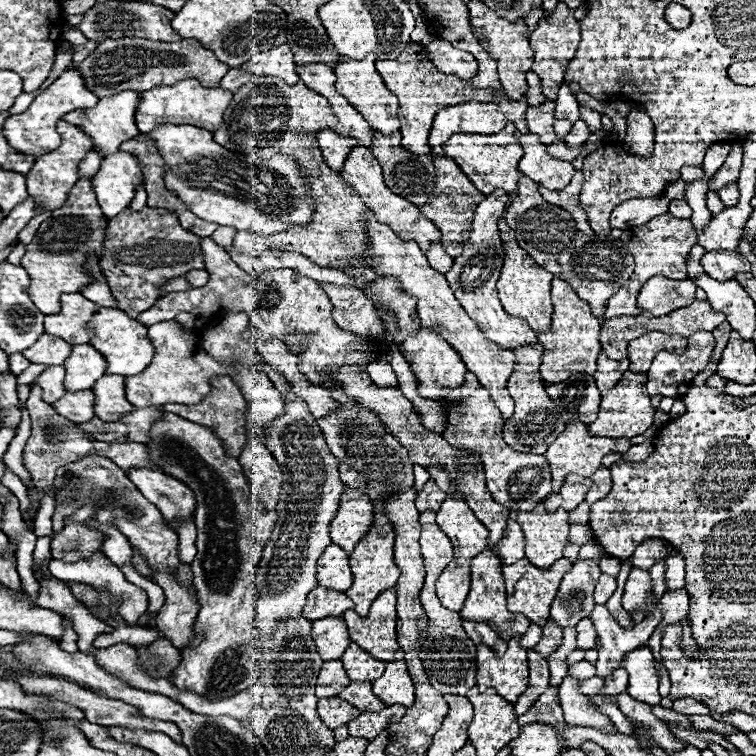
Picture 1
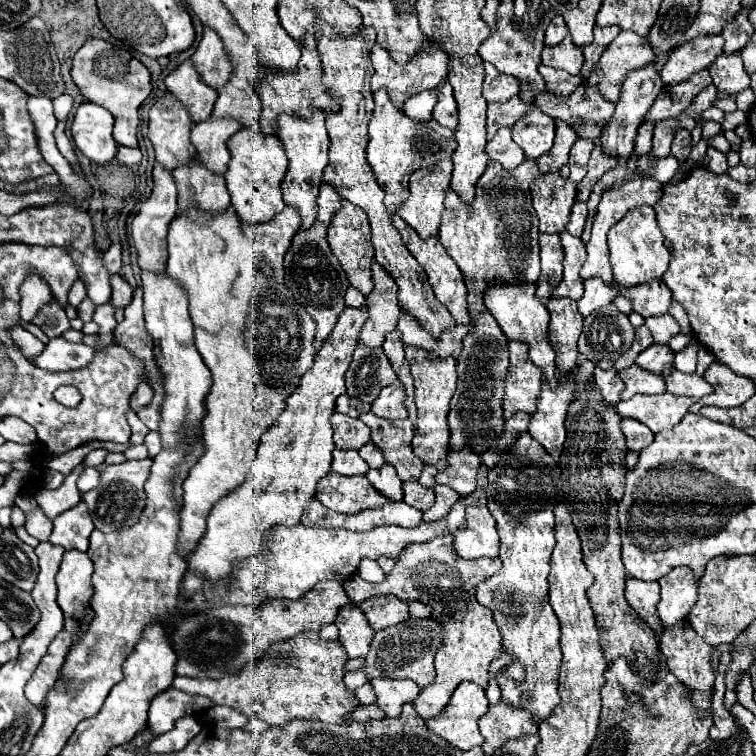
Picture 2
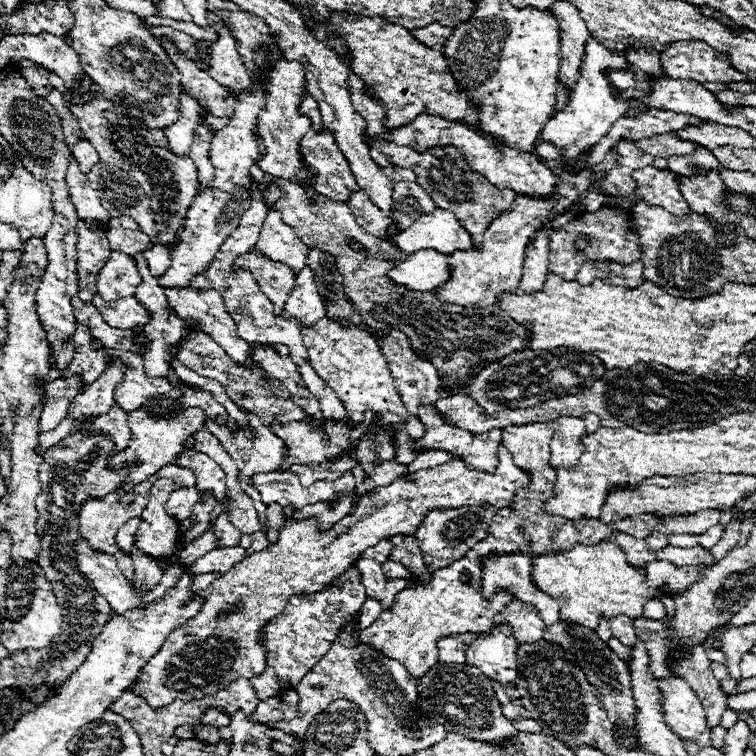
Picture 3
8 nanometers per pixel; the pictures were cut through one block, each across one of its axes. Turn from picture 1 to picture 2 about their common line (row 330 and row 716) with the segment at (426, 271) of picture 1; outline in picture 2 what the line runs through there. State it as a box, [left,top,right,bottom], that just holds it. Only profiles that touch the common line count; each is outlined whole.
[426,682,488,750]

